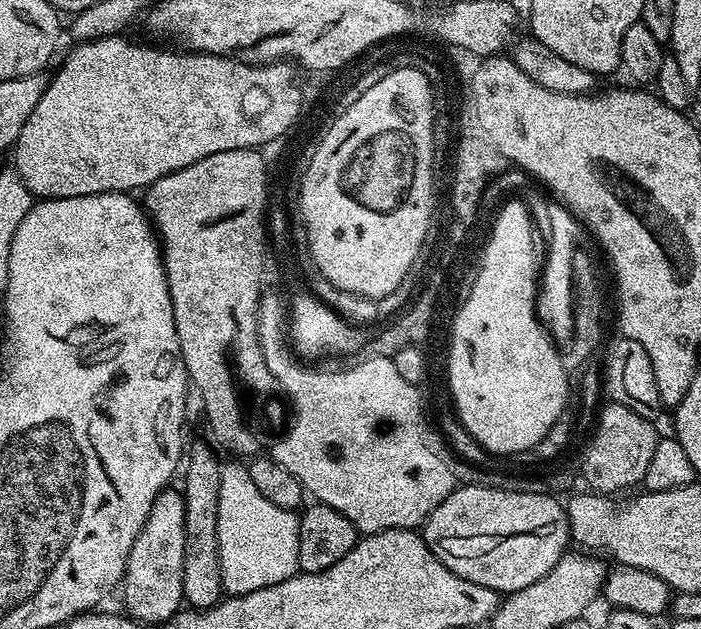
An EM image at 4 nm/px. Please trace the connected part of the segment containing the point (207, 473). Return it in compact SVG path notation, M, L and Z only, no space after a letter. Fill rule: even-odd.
M196 444L187 449L186 463L182 468L182 476L184 472L184 485L182 491L184 494L184 509L186 510L186 554L182 554L182 590L184 591L184 604L192 610L203 610L205 608L213 608L220 603L222 597L225 595L224 591L224 566L220 554L220 543L218 542L218 494L220 493L220 478L222 475L222 460L219 460L210 449L204 444Z

